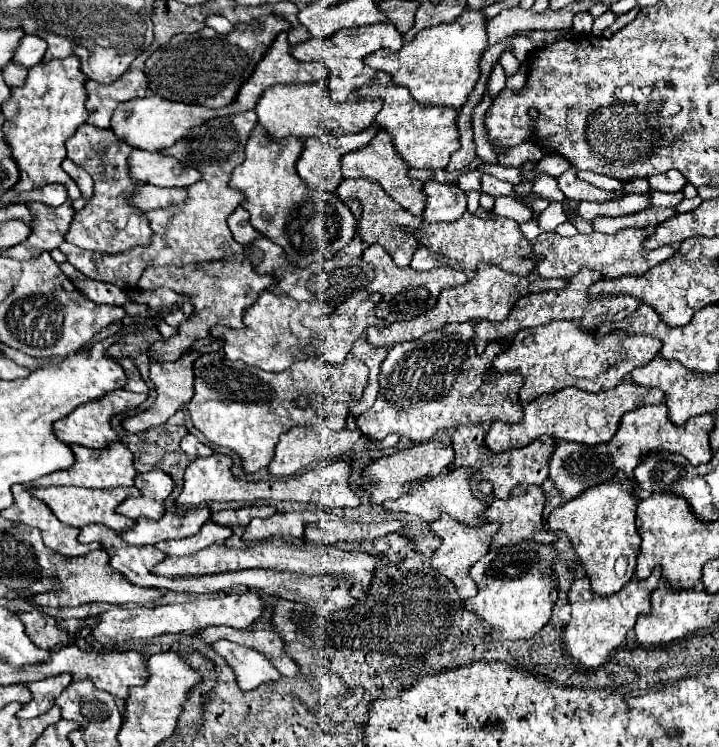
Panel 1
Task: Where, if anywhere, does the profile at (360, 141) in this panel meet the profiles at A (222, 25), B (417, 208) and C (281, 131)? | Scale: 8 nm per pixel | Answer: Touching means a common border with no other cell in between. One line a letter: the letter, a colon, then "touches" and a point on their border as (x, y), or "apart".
A: apart
B: touches (354, 151)
C: touches (340, 134)

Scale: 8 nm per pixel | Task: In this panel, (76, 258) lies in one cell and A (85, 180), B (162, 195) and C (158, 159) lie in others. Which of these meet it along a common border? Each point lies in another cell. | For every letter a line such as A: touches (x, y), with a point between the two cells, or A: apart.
A: apart
B: touches (170, 204)
C: touches (184, 165)

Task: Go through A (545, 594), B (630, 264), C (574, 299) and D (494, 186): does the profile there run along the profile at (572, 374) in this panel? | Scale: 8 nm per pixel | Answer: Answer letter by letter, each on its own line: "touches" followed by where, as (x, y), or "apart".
A: apart
B: apart
C: touches (562, 319)
D: apart

